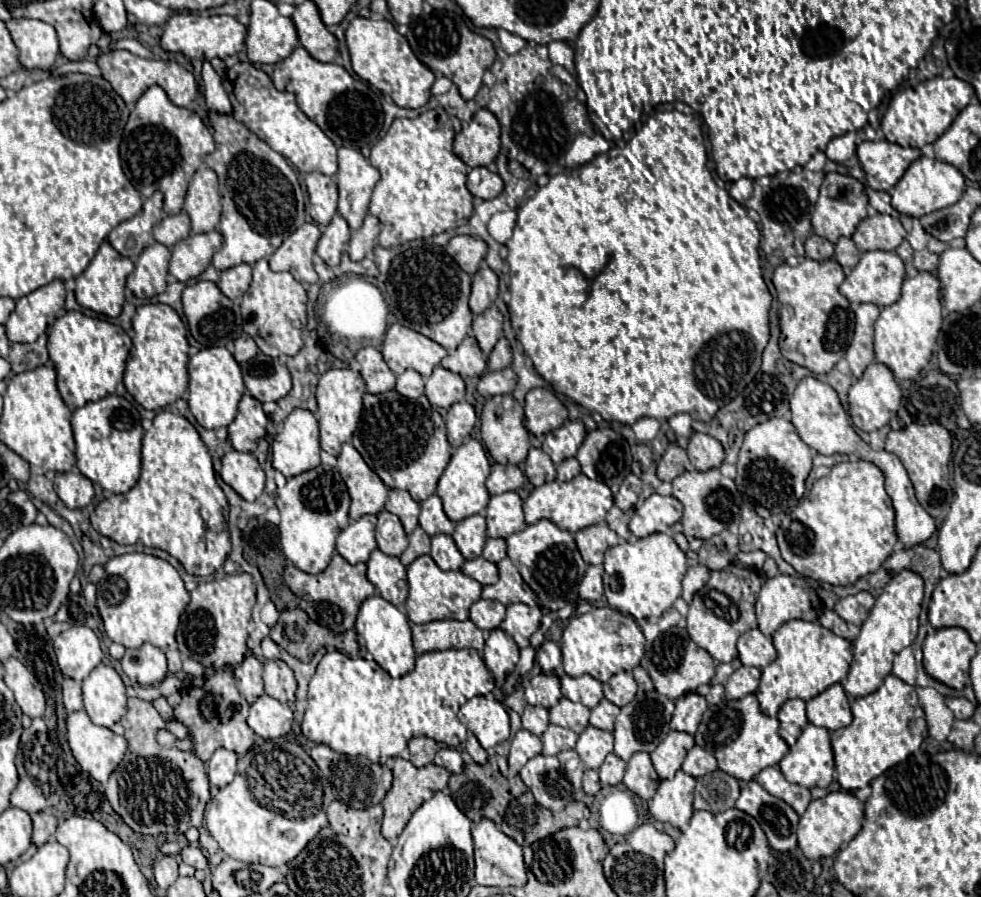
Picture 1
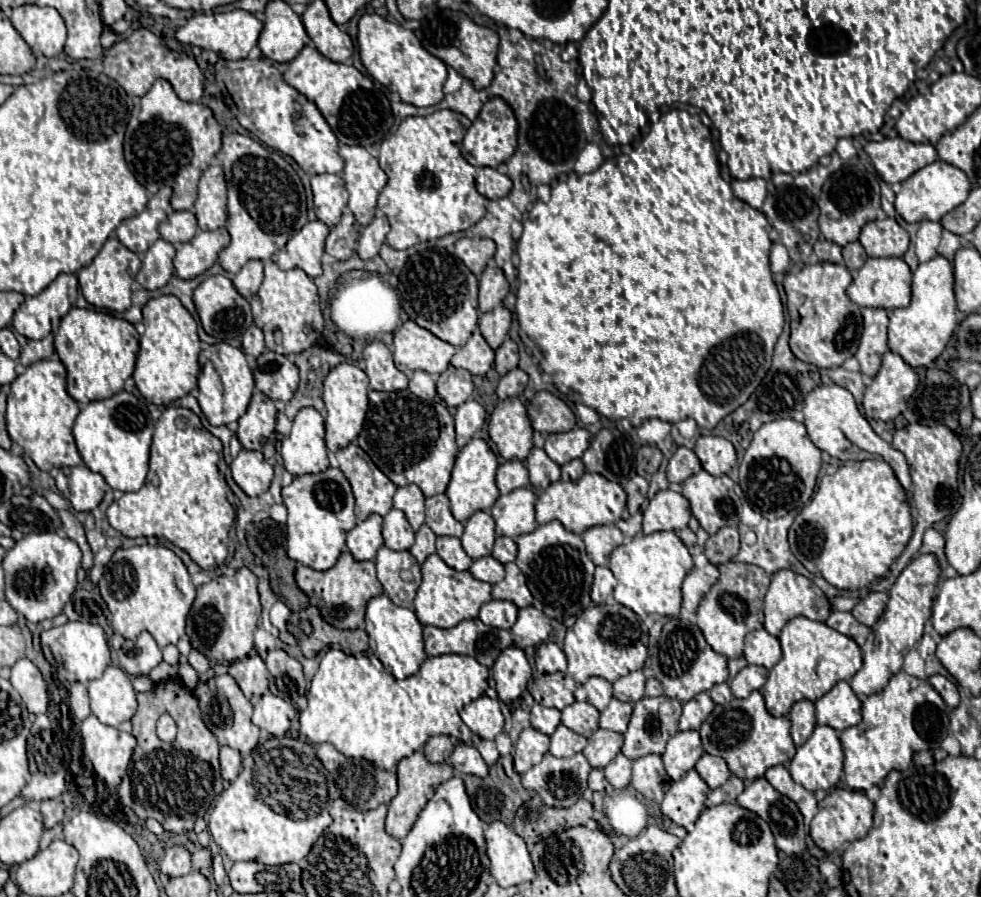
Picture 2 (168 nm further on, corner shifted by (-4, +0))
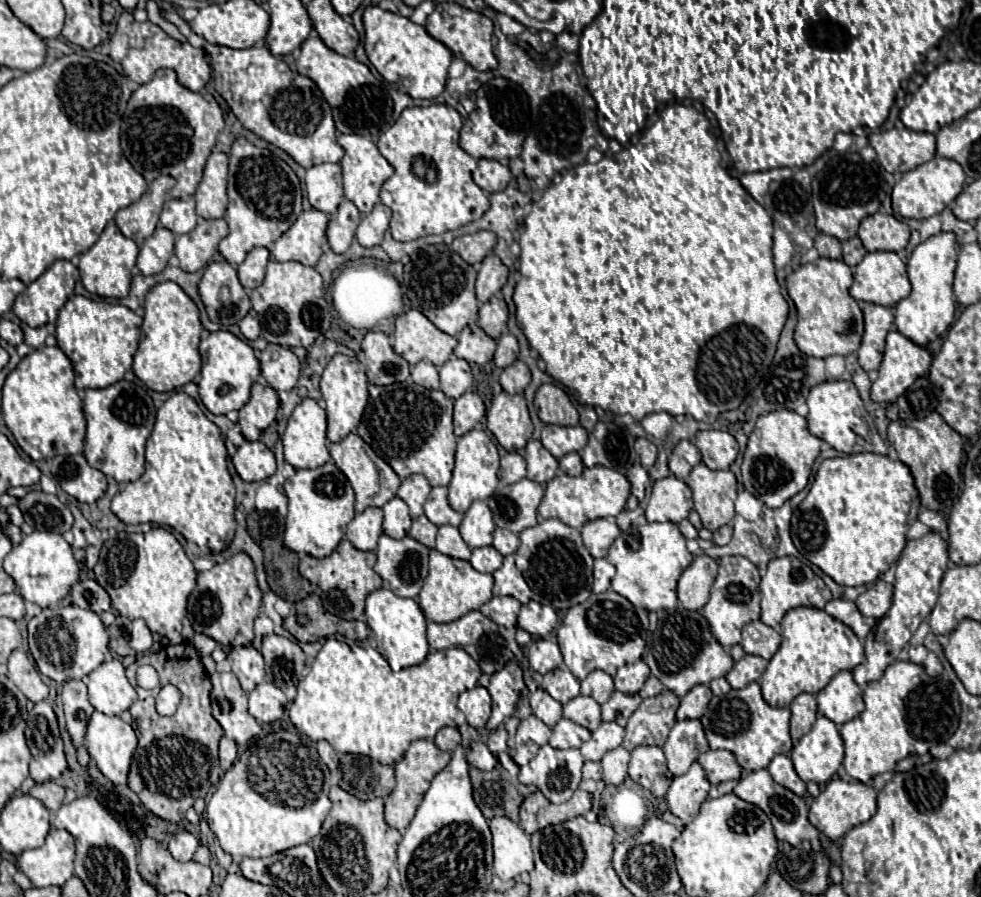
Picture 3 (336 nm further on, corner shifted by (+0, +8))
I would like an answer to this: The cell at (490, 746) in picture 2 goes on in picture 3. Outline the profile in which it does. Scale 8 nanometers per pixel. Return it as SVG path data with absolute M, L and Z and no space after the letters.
M498 727L498 729L494 729L494 731L488 733L486 747L490 747L490 753L498 755L498 753L502 753L506 749L506 739L508 739L506 729L504 727Z

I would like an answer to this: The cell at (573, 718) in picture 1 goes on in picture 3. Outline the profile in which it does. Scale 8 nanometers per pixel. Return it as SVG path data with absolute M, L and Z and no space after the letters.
M578 695L564 703L564 717L594 731L600 725L600 705L592 697Z

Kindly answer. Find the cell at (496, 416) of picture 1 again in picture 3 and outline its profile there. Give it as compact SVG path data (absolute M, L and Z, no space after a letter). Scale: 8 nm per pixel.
M498 393L486 413L488 429L506 451L520 451L532 437L532 421L522 395Z

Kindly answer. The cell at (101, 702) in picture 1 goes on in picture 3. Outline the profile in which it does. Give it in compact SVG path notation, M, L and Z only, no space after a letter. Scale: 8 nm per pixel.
M118 659L104 661L94 669L86 677L86 685L92 707L104 715L120 715L136 701L136 691Z

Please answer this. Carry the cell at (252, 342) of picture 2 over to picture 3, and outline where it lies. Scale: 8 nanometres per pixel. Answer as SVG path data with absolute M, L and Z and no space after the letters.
M254 309L238 323L238 327L240 327L242 335L246 339L250 339L250 341L254 341L254 339L260 337L260 323L258 323L258 317L256 317L256 311Z

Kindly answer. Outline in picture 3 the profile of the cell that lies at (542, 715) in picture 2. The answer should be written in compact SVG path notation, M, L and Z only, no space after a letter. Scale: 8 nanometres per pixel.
M536 689L536 693L532 693L530 707L532 707L532 713L538 719L542 719L548 727L554 727L562 717L562 705L556 699L552 699L544 689Z

